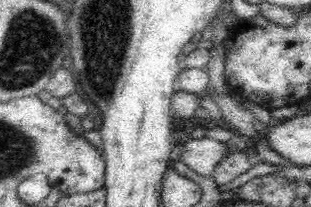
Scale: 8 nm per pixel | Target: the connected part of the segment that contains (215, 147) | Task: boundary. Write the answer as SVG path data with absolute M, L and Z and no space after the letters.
M211 138L194 139L183 145L181 160L202 177L211 177L214 167L232 149L228 143L219 142Z

